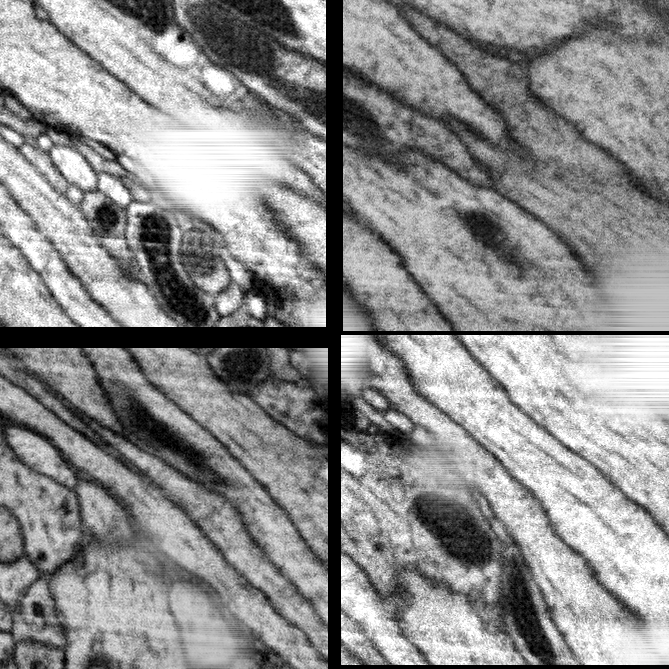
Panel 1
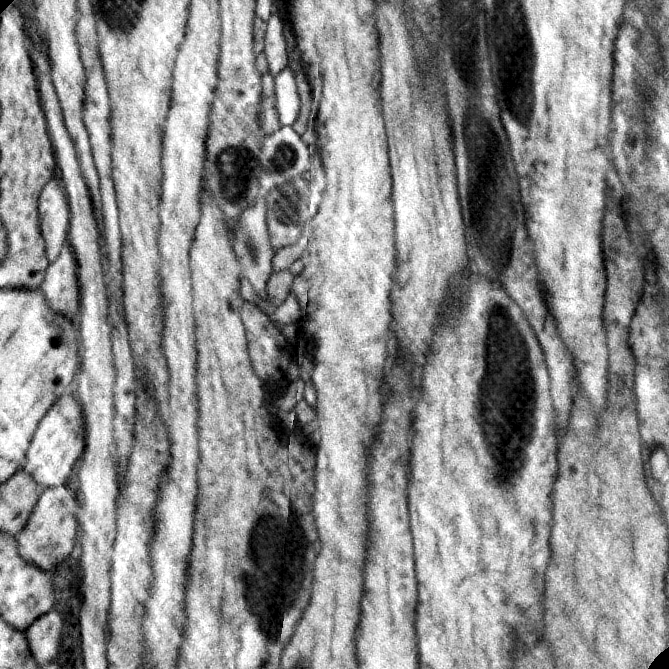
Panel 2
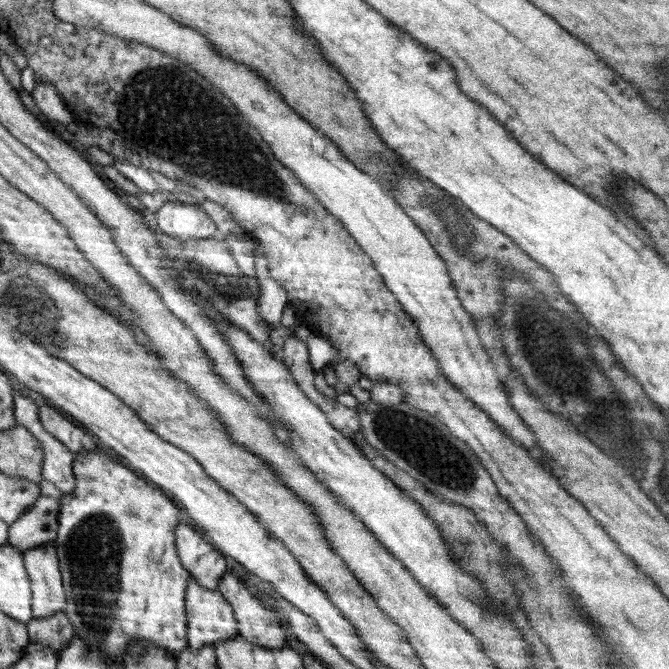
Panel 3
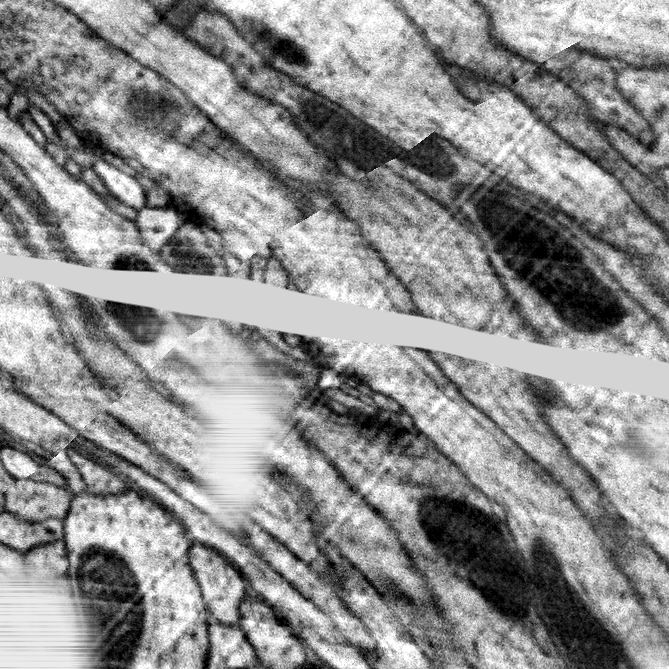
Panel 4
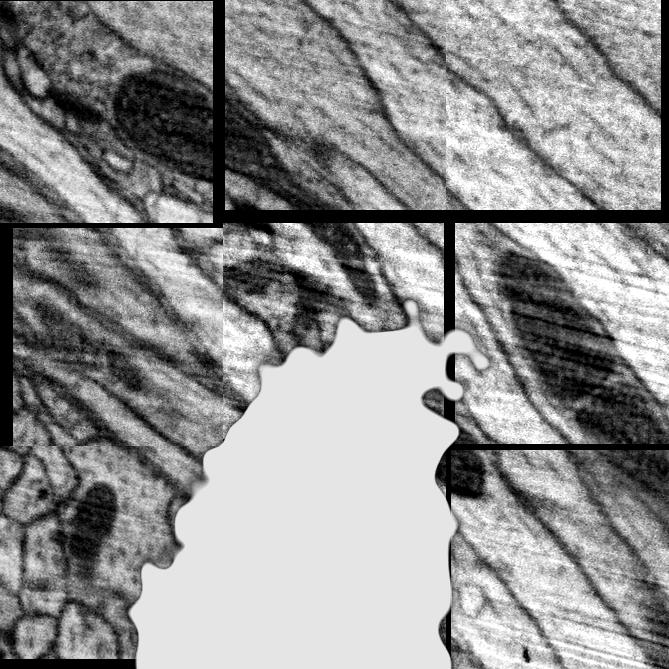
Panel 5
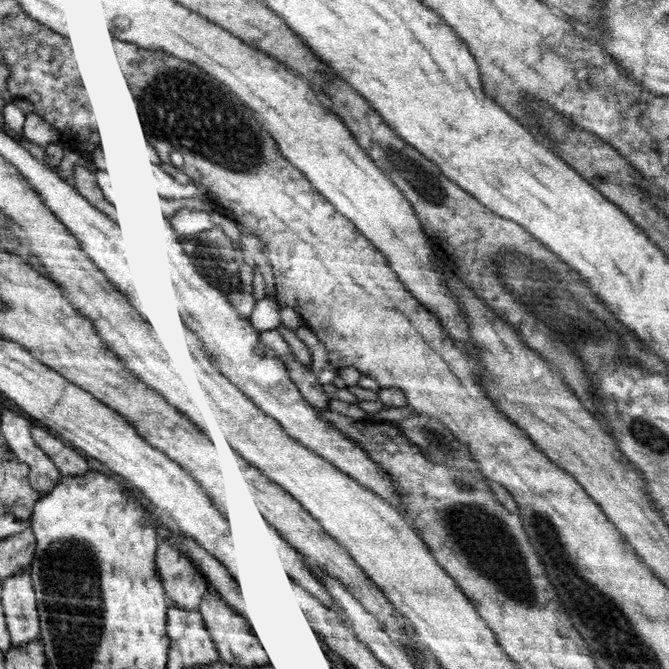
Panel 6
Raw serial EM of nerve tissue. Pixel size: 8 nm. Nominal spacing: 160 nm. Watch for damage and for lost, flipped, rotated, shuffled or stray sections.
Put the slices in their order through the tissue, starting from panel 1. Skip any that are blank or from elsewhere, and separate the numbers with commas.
1, 2, 4, 6, 3, 5

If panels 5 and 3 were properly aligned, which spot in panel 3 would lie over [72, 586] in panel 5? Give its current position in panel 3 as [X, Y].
[77, 597]

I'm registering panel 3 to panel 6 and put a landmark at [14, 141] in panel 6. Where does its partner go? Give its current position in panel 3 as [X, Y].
[34, 135]

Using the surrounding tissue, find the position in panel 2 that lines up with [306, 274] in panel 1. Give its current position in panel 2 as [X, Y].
[359, 271]

